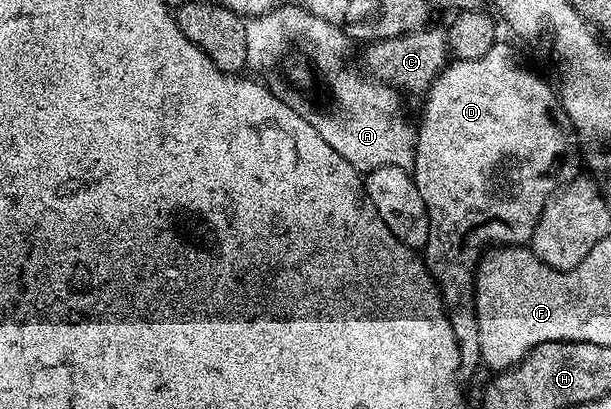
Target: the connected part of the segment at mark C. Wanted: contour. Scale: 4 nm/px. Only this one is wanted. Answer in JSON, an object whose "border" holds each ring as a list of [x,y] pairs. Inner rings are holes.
{"border":[[[426,25],[419,31],[412,31],[394,39],[379,39],[368,44],[365,51],[364,70],[374,80],[396,88],[398,92],[406,95],[420,96],[429,90],[437,74],[445,68],[450,58],[449,46],[445,40],[445,32],[439,26]],[[369,71],[370,73],[369,73]],[[406,91],[406,93],[405,93]]]}

